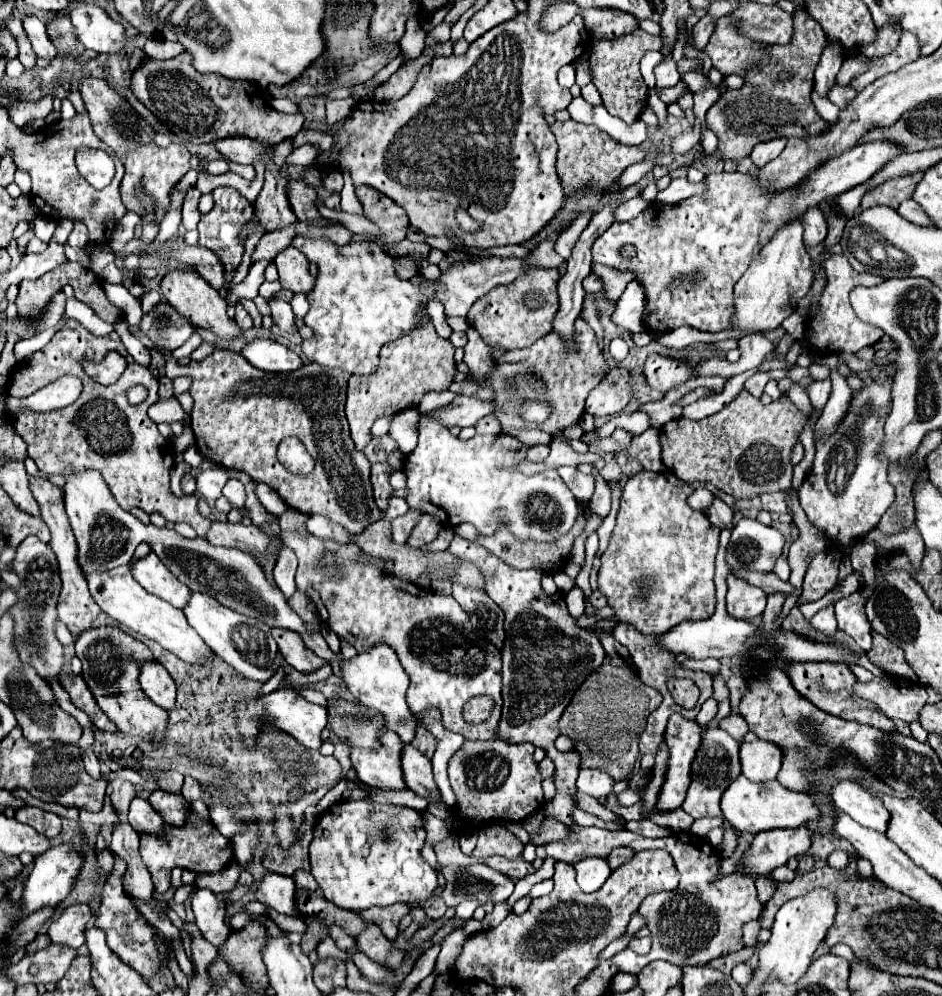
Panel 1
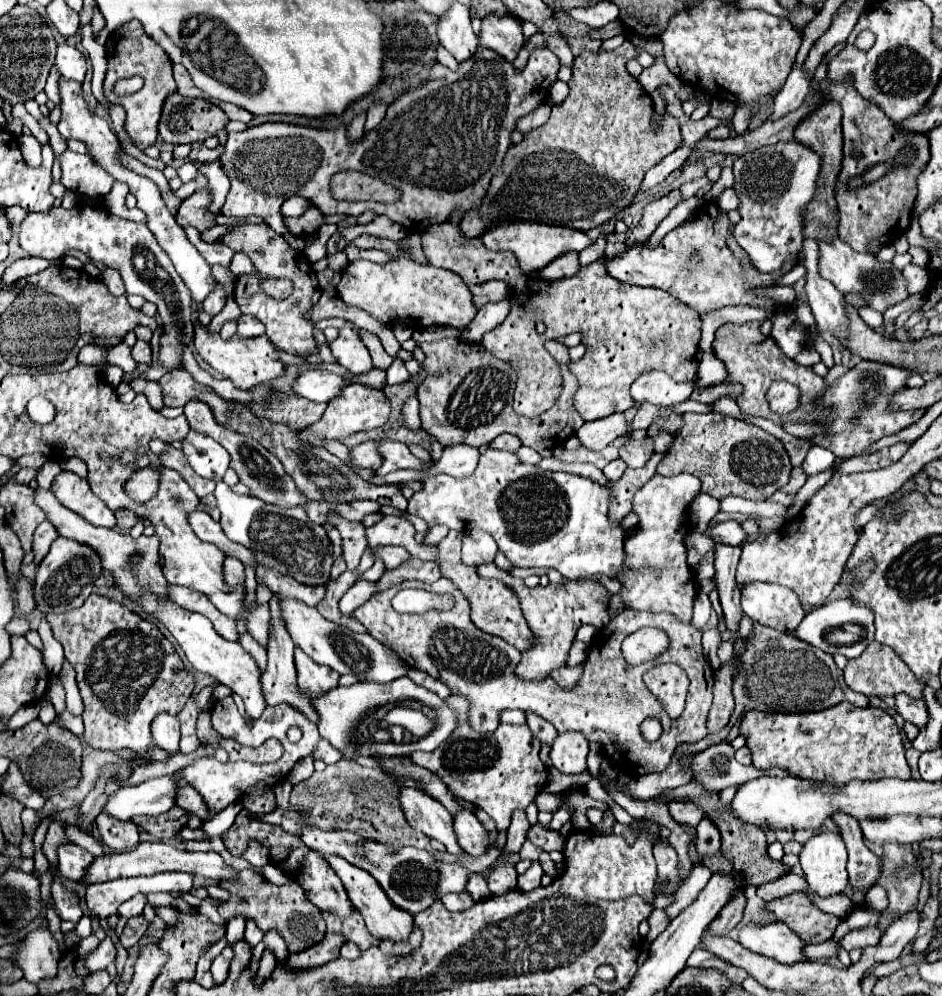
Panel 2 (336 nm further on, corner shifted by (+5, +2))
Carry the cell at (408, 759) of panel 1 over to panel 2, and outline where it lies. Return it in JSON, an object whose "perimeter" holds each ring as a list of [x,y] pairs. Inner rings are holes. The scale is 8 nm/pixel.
{"perimeter":[[[459,809],[457,813],[453,813],[453,829],[455,829],[459,845],[467,853],[481,855],[485,851],[485,847],[487,847],[487,831],[471,811]]]}

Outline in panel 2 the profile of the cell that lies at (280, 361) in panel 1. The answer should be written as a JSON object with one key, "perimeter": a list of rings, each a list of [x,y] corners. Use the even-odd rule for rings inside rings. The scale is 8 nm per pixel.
{"perimeter":[[[305,369],[297,375],[293,391],[309,401],[323,403],[337,397],[343,389],[343,379],[325,369]]]}

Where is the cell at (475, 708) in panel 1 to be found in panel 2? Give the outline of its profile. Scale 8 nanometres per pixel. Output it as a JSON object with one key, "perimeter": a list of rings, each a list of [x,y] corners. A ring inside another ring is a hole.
{"perimeter":[[[449,695],[445,703],[457,713],[457,729],[435,751],[411,753],[411,761],[439,775],[453,795],[483,809],[497,823],[497,831],[505,831],[513,811],[527,809],[547,785],[547,767],[539,759],[541,743],[531,735],[527,725],[499,725],[493,733],[477,733],[467,723],[467,701],[463,697]]]}

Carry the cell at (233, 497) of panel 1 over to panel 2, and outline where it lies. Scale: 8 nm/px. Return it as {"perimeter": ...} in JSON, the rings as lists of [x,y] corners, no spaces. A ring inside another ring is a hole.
{"perimeter":[[[189,431],[183,439],[183,453],[187,455],[189,465],[197,475],[207,477],[215,483],[221,481],[229,469],[229,453],[207,435]]]}

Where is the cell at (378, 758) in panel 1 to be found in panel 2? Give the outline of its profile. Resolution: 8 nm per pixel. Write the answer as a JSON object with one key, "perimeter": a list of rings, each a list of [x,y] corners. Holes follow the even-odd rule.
{"perimeter":[[[403,785],[403,789],[399,789],[399,803],[413,829],[441,841],[451,853],[463,853],[453,833],[451,813],[437,799],[431,799],[431,795],[417,785]]]}

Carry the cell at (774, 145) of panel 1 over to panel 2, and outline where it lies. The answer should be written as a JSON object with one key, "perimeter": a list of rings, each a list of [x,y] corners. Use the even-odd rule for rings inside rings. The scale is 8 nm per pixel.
{"perimeter":[[[803,67],[793,69],[785,85],[781,87],[781,91],[775,95],[771,115],[767,117],[767,121],[775,121],[775,119],[781,119],[783,115],[789,115],[791,111],[797,111],[803,105],[803,99],[807,97],[809,91],[811,87],[809,87],[809,81],[803,77]]]}

